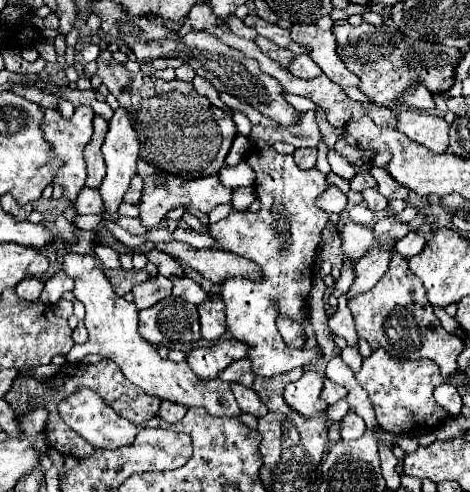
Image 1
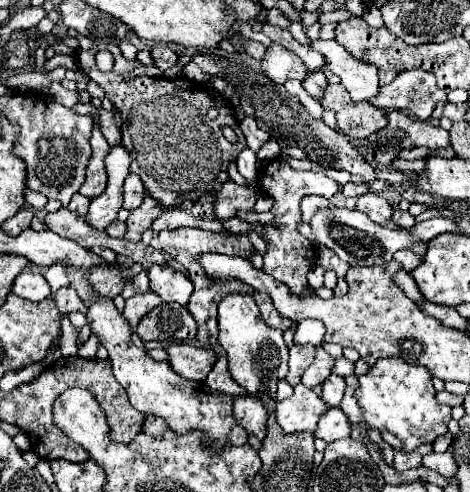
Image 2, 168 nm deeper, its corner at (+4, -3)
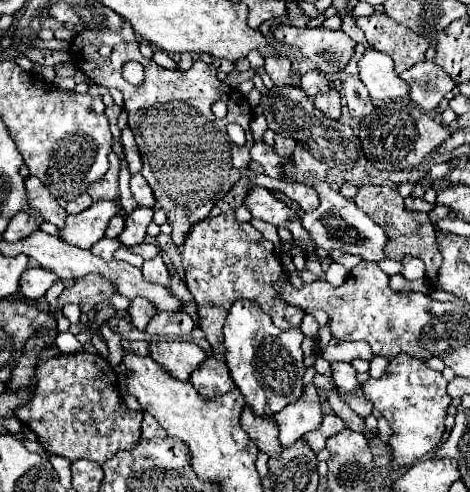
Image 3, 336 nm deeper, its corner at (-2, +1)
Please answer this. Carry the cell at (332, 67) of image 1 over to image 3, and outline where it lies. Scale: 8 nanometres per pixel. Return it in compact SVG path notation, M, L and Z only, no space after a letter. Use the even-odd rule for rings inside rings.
M367 50L359 60L359 74L373 100L393 100L409 96L409 84L399 78L391 56L387 56L385 52Z

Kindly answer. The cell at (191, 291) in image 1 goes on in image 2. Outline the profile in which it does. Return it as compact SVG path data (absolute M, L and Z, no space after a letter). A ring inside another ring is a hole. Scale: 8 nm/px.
M151 266L147 268L151 290L161 296L163 302L177 302L187 306L189 296L193 294L193 282L187 280L185 274L169 268L169 266Z

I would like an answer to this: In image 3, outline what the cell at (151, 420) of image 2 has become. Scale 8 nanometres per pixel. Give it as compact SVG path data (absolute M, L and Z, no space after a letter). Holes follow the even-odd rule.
M143 414L143 424L141 424L141 438L165 438L165 430L153 420L151 414Z

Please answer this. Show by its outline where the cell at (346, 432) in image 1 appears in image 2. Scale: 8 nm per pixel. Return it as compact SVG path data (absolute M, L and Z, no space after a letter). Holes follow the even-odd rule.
M329 408L319 420L319 428L315 430L315 436L323 438L325 442L349 438L351 436L351 422L347 420L347 416L343 414L341 408Z

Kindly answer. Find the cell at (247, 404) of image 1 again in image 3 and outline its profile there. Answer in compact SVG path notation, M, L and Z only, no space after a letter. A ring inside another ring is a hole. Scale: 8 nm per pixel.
M245 408L243 414L241 414L241 428L247 432L247 436L251 440L255 440L257 448L261 452L265 452L269 458L275 458L279 456L279 452L283 450L279 446L279 440L277 440L277 424L275 420L271 418L257 418L251 408Z

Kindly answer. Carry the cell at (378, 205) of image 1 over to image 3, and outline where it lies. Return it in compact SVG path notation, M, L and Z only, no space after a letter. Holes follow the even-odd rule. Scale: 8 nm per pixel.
M359 186L357 194L355 194L355 204L367 214L371 216L371 220L375 220L385 232L387 232L387 258L401 262L405 256L415 256L421 258L425 262L425 278L435 284L435 276L437 270L443 262L441 252L437 250L437 242L435 242L435 228L429 222L429 216L425 212L411 212L405 208L403 198L399 196L397 190L389 188L389 186Z

